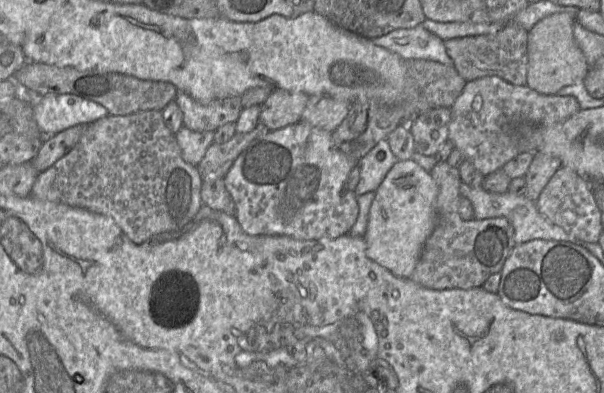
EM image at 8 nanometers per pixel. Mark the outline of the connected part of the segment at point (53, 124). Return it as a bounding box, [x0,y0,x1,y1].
[34,94,108,137]

